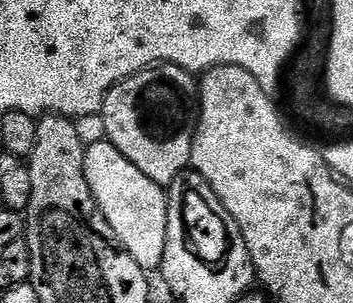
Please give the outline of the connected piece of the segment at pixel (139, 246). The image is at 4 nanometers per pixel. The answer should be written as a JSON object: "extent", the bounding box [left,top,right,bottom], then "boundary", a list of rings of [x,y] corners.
{"extent":[83,141,167,272],"boundary":[[[109,141],[86,147],[83,171],[91,194],[99,205],[99,211],[113,228],[120,246],[137,260],[145,272],[158,271],[165,256],[165,232],[167,231],[167,192],[158,186],[141,168],[137,168]]]}

